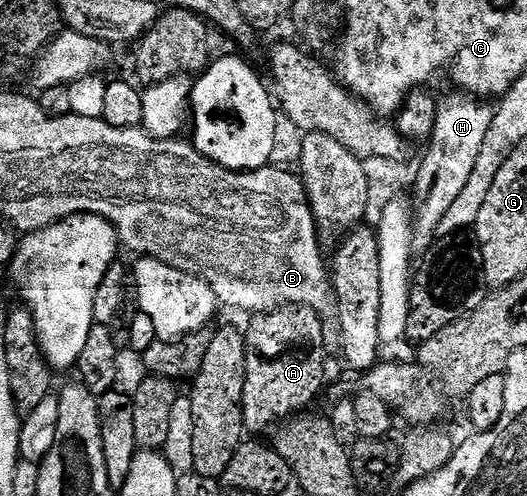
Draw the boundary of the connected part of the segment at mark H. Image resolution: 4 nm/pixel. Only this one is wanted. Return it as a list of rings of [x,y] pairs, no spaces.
[[[471,94],[463,95],[448,96],[439,101],[432,138],[426,144],[428,153],[423,153],[421,170],[414,177],[416,200],[414,199],[412,247],[416,250],[433,247],[439,223],[466,188],[474,172],[474,165],[478,162],[478,150],[482,150],[482,142],[486,142],[486,134],[490,131],[493,105],[490,106],[488,104],[491,103]]]

